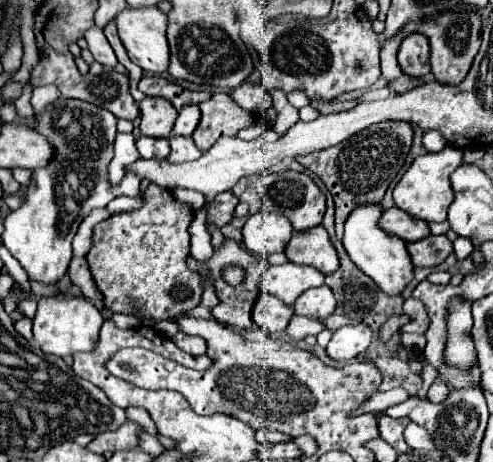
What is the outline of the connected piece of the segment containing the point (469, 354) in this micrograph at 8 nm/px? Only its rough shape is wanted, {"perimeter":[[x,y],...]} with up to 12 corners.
{"perimeter":[[471,300],[447,308],[445,366],[469,372],[477,364]]}

